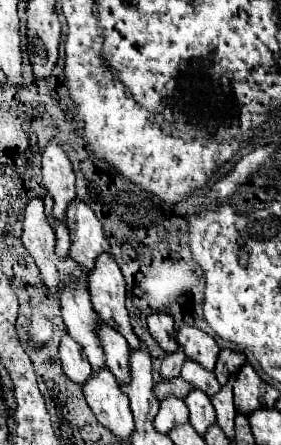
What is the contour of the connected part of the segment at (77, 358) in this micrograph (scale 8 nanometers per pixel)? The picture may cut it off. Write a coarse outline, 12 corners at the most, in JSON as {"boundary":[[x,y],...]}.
{"boundary":[[67,333],[59,345],[63,373],[85,383],[91,365],[85,351]]}

